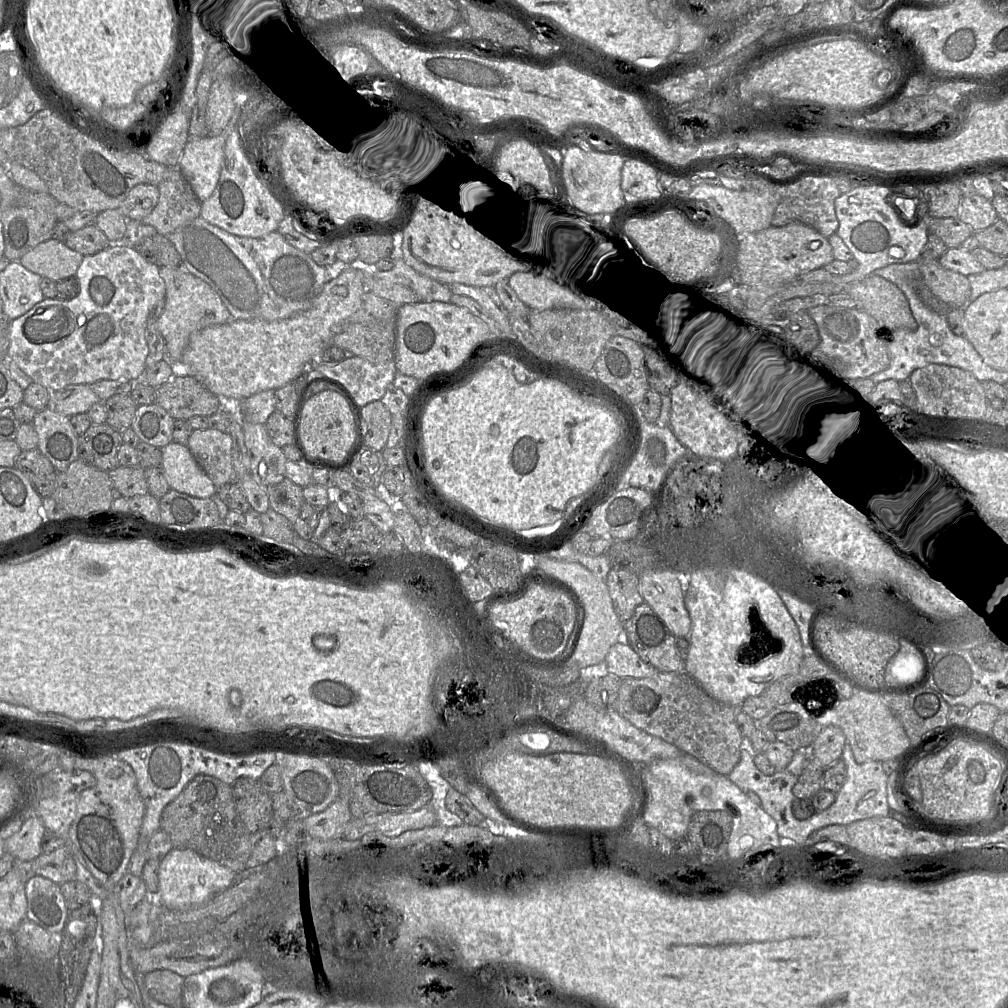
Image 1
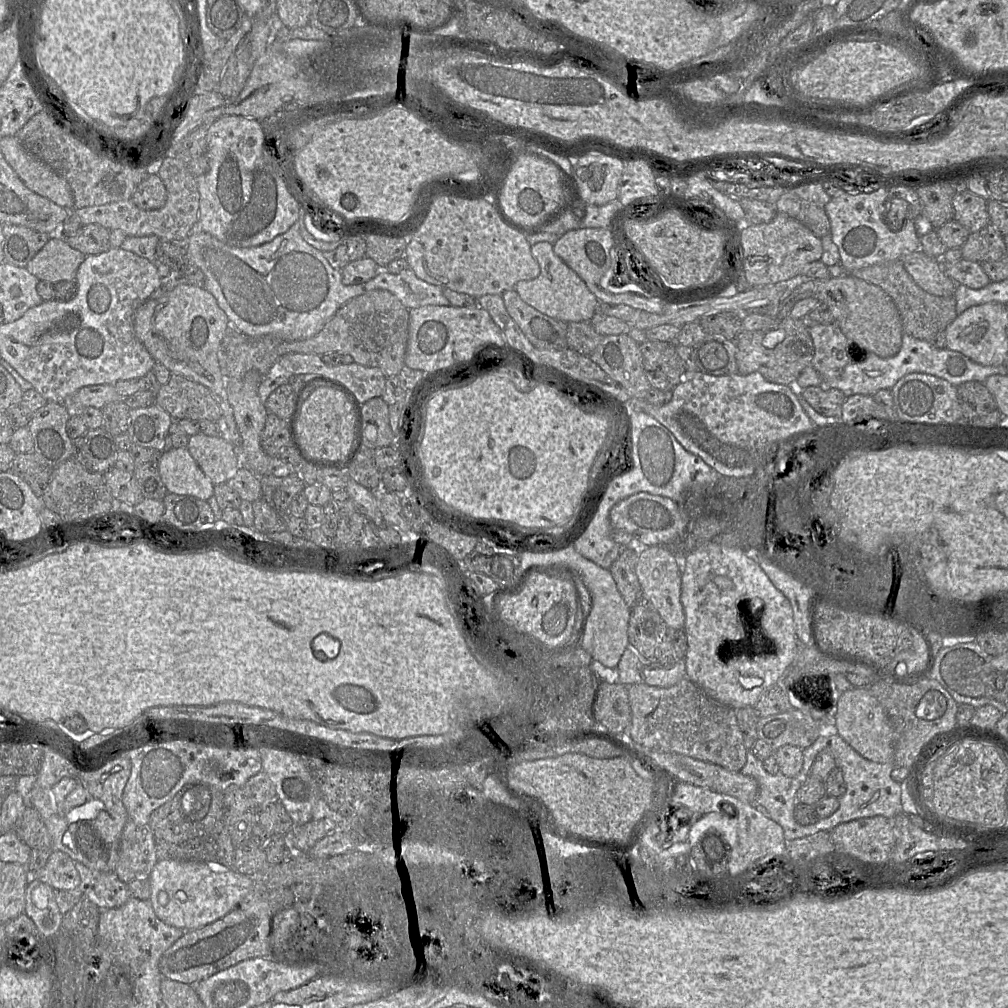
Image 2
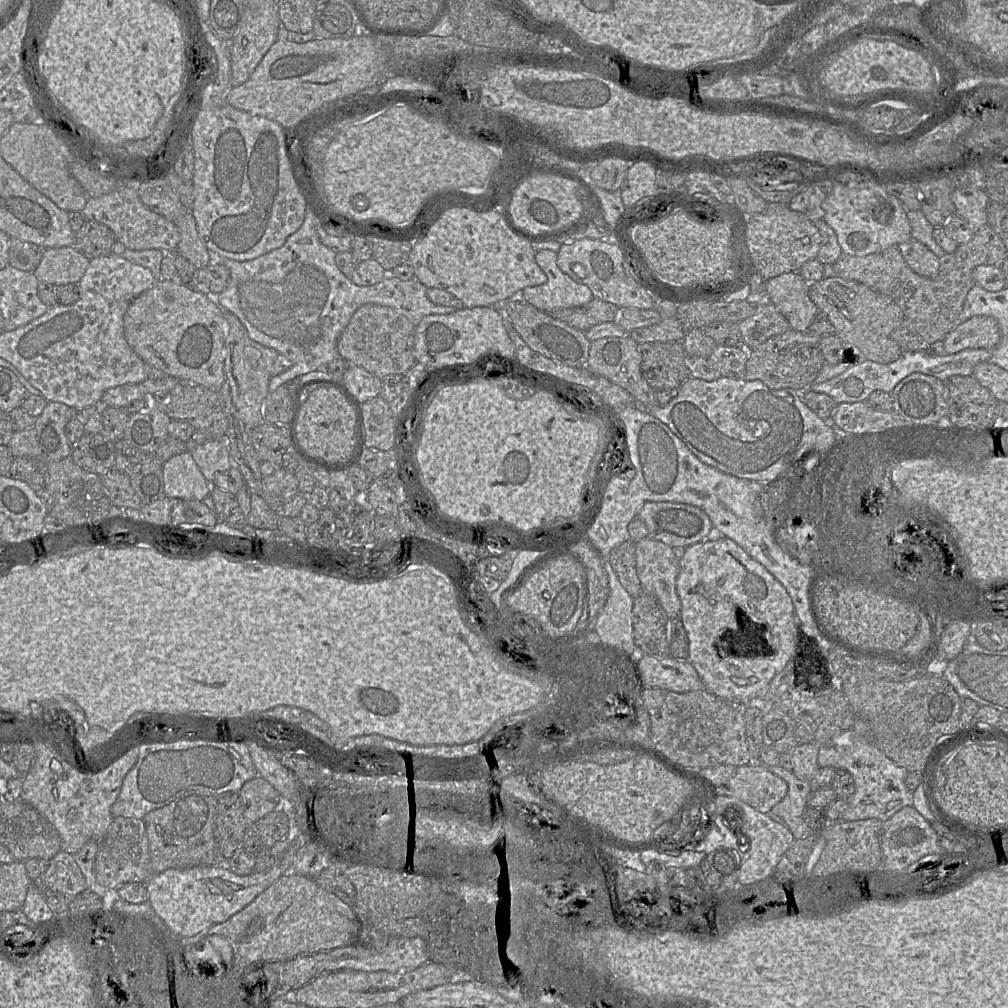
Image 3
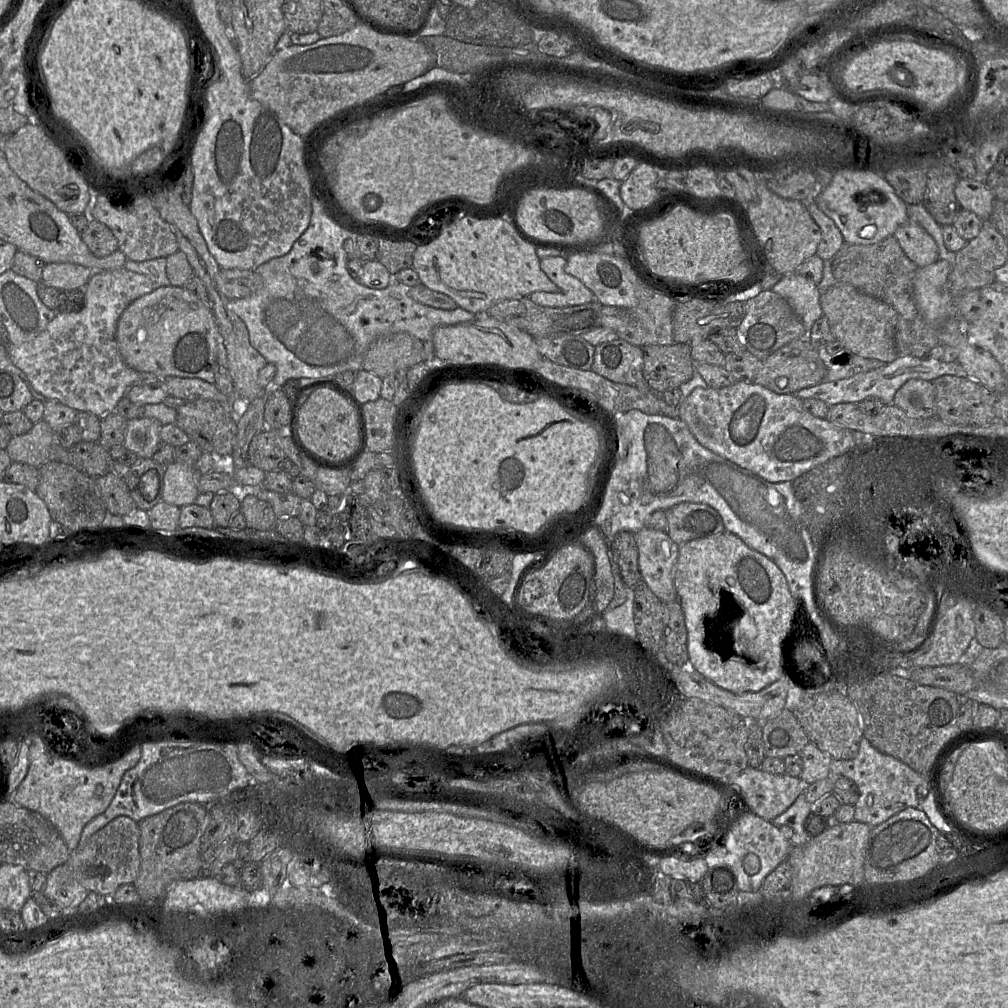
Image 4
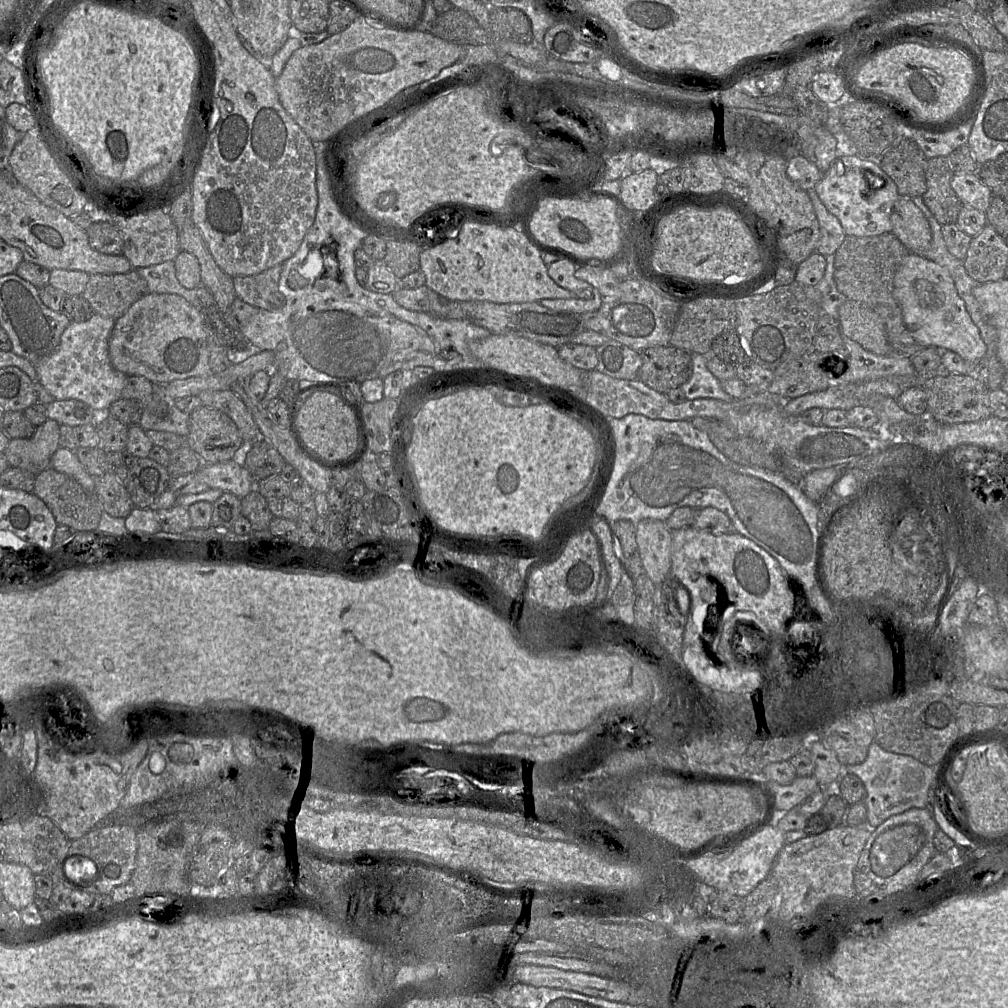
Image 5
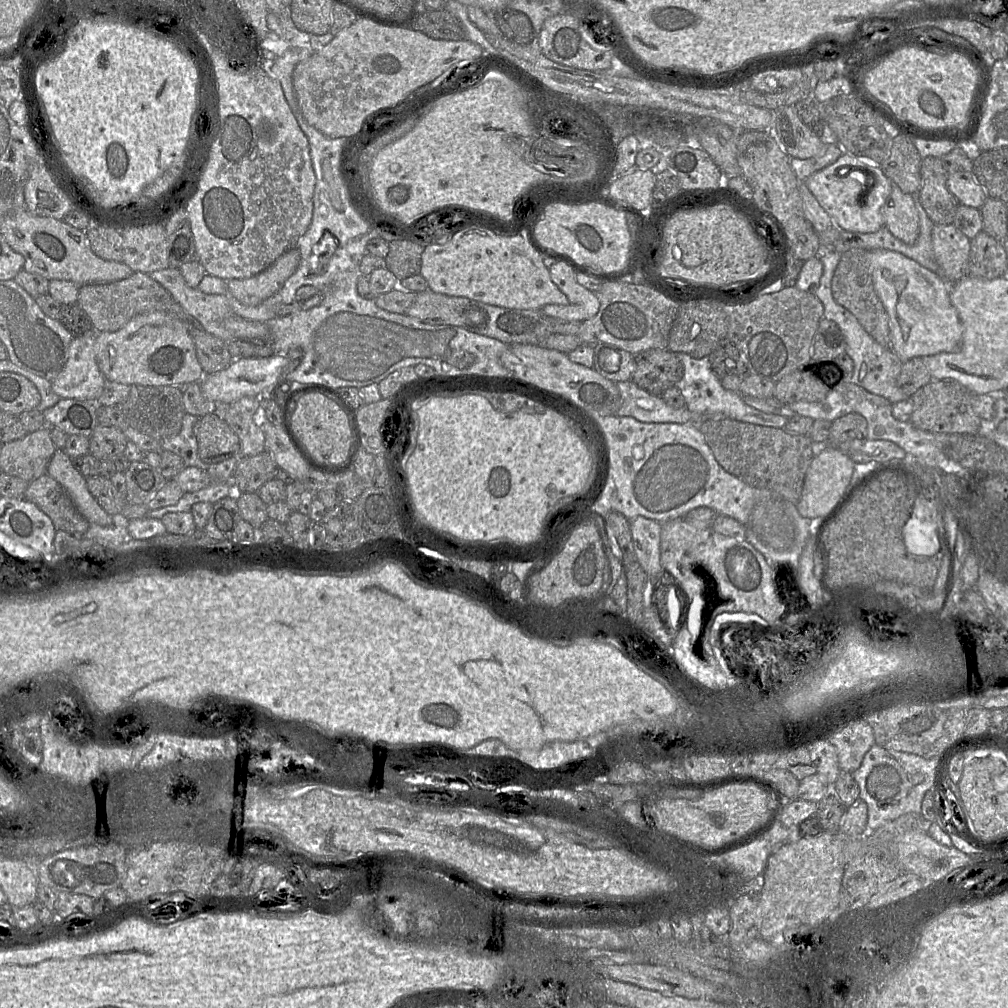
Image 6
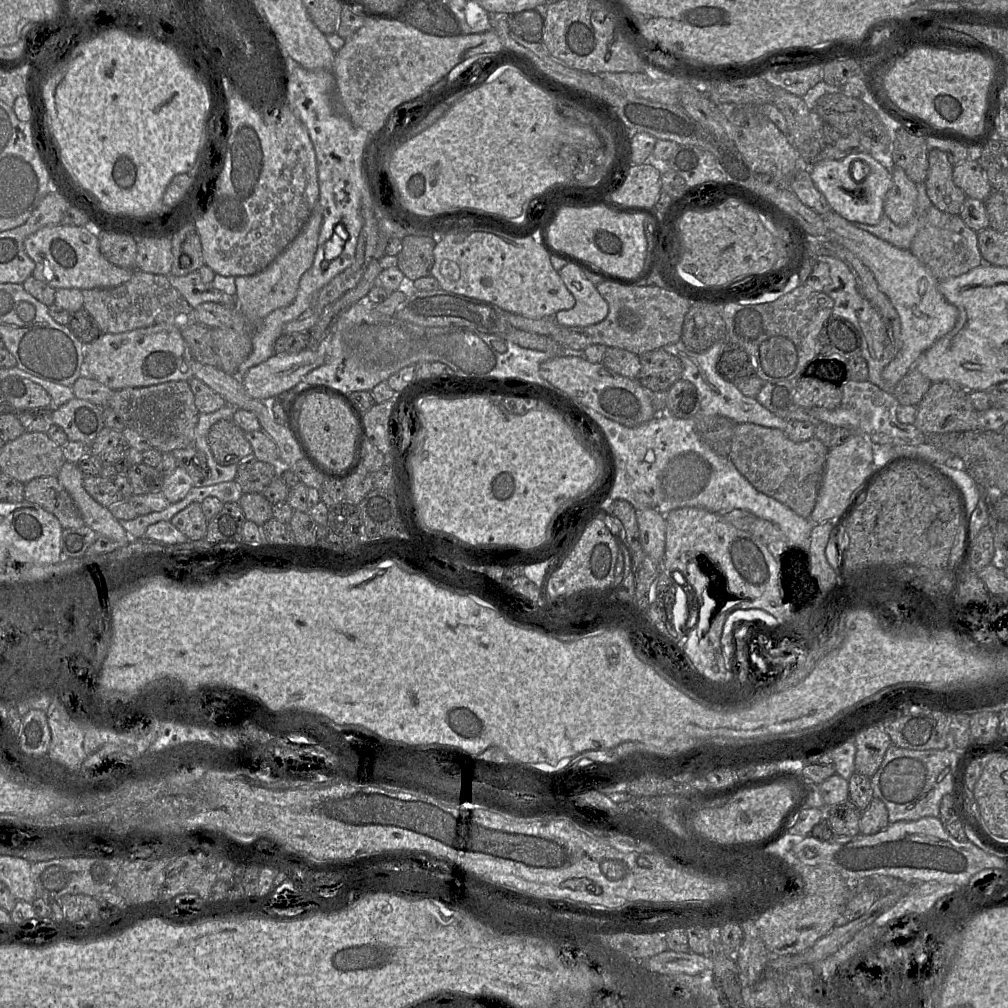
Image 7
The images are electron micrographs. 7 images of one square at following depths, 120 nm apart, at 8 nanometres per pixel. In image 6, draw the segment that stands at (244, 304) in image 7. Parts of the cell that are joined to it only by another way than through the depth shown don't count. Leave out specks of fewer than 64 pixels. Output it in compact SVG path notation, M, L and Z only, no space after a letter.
M291 248L255 276L226 280L228 294L245 305L260 305L282 288L288 278L296 271L299 262L299 250Z

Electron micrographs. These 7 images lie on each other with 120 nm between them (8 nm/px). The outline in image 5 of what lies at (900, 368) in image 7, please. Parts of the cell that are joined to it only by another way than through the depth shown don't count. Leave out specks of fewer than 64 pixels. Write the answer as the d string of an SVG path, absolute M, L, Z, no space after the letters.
M909 253L895 274L893 297L900 306L906 328L923 348L950 350L964 361L981 368L986 345L945 267L923 256Z

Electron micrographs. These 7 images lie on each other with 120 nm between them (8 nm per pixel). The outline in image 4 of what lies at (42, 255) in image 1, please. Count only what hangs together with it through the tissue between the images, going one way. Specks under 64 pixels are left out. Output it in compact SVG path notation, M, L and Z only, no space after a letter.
M74 263L46 264L41 282L58 290L84 289L93 271Z

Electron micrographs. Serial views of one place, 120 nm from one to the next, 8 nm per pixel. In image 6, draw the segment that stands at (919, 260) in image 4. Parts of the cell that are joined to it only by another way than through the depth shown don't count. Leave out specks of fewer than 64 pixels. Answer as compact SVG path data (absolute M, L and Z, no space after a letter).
M892 181L892 191L884 203L885 226L907 243L914 243L920 234L920 217L912 193L904 192Z

